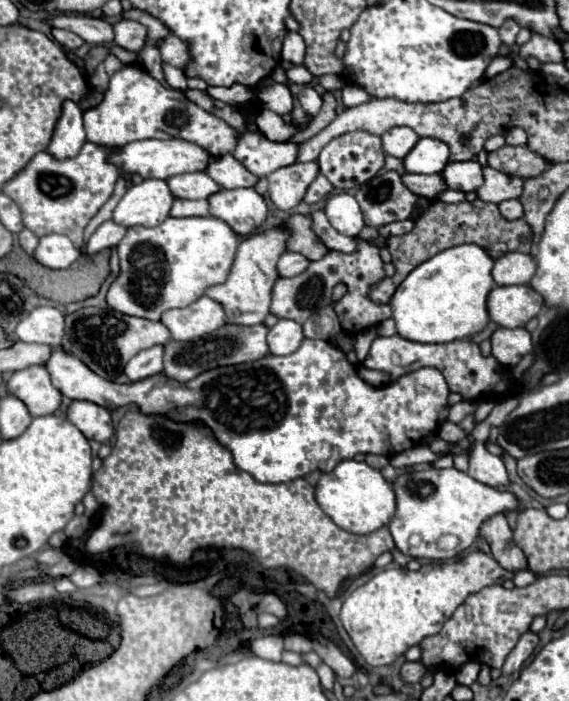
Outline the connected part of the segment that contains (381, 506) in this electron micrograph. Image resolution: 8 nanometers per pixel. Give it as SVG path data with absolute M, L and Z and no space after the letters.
M354 459L340 461L332 471L320 475L316 483L316 501L338 527L356 535L366 535L388 525L396 511L396 495L392 485L378 469L372 469L368 463Z

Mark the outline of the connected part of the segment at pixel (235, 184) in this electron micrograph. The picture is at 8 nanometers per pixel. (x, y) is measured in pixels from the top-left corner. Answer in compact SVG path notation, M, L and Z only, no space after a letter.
M232 155L212 157L206 163L204 173L214 179L222 189L238 189L238 187L254 187L258 177L254 177L244 165L240 165Z

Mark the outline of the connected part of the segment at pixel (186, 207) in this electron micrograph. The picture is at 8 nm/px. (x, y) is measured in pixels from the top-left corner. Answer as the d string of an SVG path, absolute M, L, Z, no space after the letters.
M176 199L172 203L172 217L208 217L208 201L188 201L188 199Z

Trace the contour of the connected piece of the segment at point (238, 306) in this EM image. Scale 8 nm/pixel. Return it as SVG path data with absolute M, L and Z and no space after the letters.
M274 227L266 233L254 235L250 239L244 239L238 245L238 257L234 257L234 263L230 267L228 279L216 287L208 287L204 291L206 297L214 299L224 307L224 313L228 315L228 325L258 325L264 321L264 317L270 313L270 299L272 299L272 287L278 279L276 273L276 261L286 251L286 239L288 229Z

